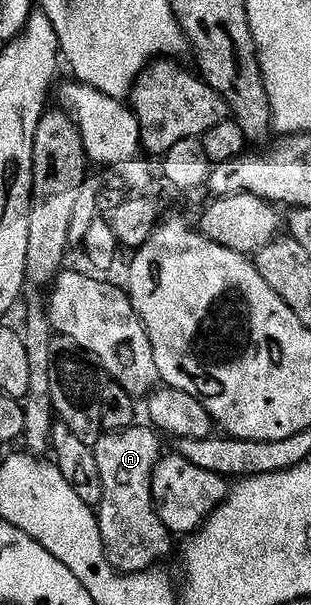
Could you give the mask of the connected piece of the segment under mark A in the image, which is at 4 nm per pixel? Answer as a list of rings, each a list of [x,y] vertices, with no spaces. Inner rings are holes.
[[[134,424],[115,433],[104,432],[93,447],[103,489],[103,499],[97,507],[99,531],[107,558],[120,574],[142,574],[158,567],[159,561],[171,554],[173,535],[155,511],[151,495],[151,477],[161,457],[158,437],[150,425]]]

